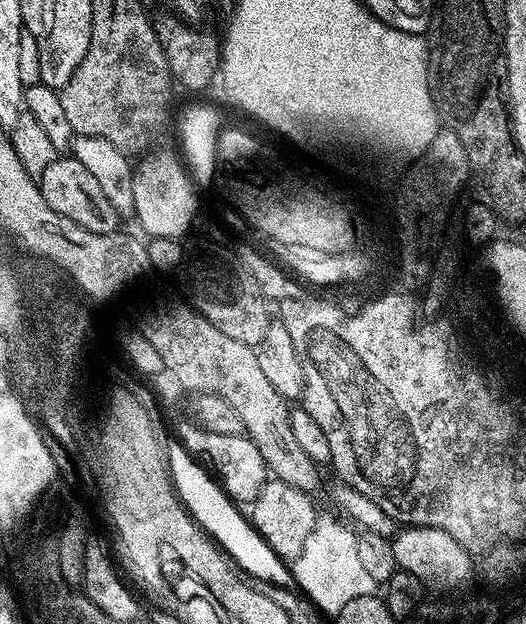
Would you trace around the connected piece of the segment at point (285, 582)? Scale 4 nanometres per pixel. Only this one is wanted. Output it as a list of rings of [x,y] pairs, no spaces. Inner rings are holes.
[[[172,439],[168,444],[166,442],[163,452],[176,495],[190,512],[192,519],[214,539],[230,560],[246,576],[255,577],[256,582],[294,590],[297,584],[290,566],[285,564],[279,555],[273,553],[244,512],[242,515],[240,512],[242,510],[228,497],[219,481],[194,456],[191,456],[177,439]]]

